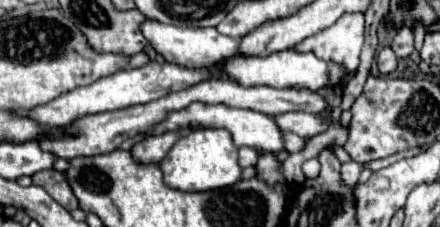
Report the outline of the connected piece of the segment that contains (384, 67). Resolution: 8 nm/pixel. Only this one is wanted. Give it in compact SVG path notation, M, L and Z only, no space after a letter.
M384 47L384 49L378 53L376 59L378 59L378 71L380 71L382 75L396 71L398 61L396 61L396 55L394 55L394 51L392 51L390 47Z

